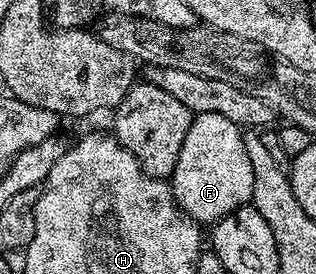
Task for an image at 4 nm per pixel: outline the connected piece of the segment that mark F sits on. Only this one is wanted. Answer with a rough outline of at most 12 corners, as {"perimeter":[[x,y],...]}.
{"perimeter":[[195,114],[170,184],[211,227],[247,206],[254,167],[241,126]]}

